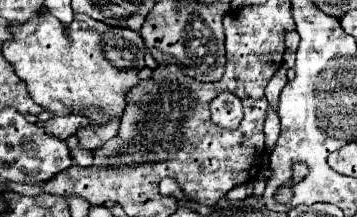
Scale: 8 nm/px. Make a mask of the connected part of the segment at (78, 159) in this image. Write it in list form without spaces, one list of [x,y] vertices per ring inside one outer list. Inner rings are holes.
[[[73,136],[69,142],[67,142],[69,150],[71,150],[71,156],[73,156],[73,164],[75,166],[91,166],[93,164],[93,156],[89,156],[85,150],[79,148],[79,142],[77,142],[77,136]]]

